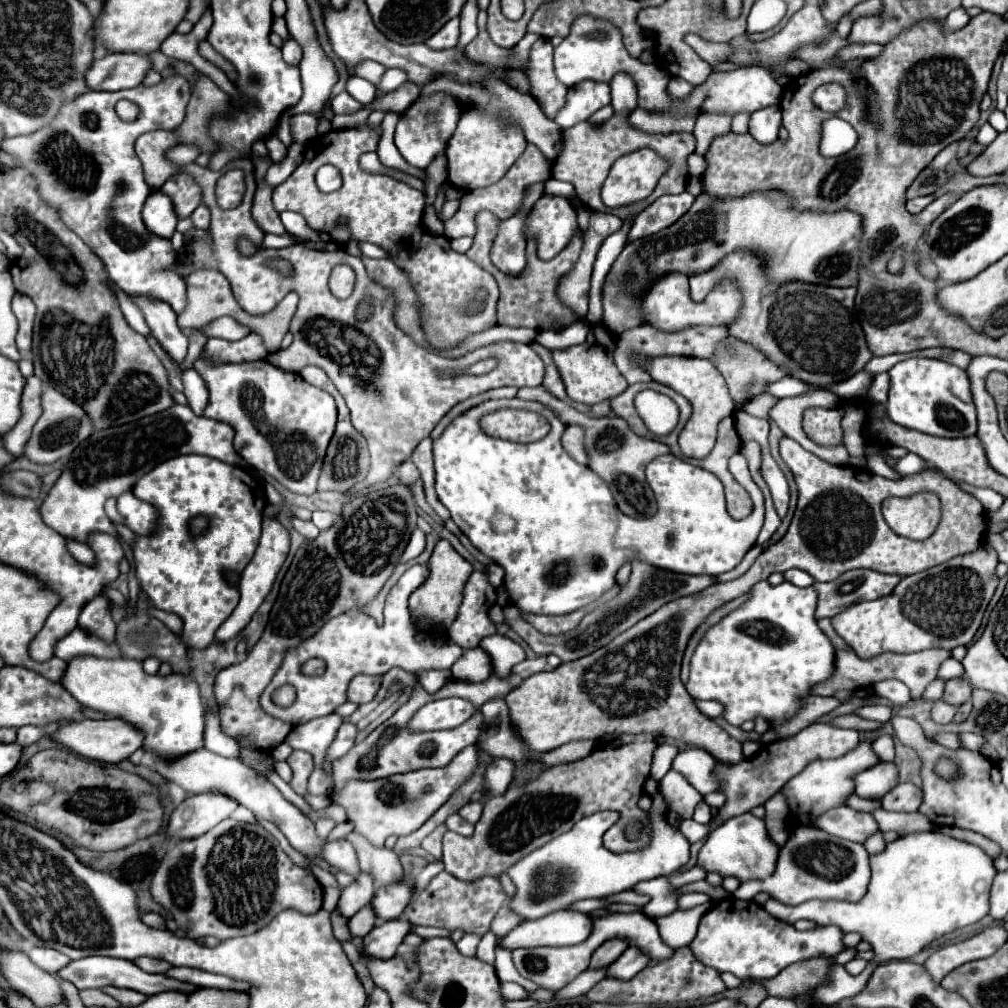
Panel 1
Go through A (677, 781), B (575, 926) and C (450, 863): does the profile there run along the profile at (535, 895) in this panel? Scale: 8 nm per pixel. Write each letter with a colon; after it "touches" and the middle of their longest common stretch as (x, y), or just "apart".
A: touches (664, 797)
B: touches (543, 915)
C: touches (566, 832)

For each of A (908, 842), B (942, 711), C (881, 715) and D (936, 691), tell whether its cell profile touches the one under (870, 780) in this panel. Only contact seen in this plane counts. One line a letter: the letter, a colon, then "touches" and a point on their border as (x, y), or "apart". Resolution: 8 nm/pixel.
A: apart
B: apart
C: apart
D: apart

